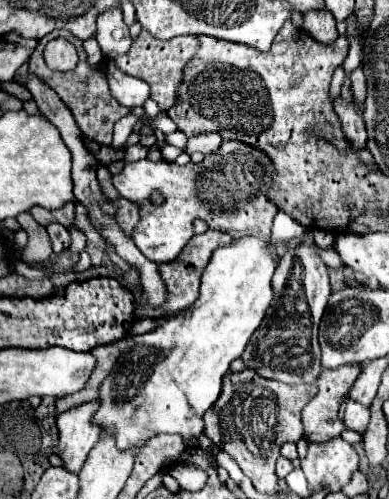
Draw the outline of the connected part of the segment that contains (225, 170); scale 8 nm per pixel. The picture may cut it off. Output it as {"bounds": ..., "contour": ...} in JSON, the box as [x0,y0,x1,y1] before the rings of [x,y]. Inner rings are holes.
{"bounds":[112,141,277,263],"contour":[[[223,141],[221,149],[217,155],[205,155],[203,163],[187,163],[187,165],[177,165],[169,161],[133,161],[125,163],[123,171],[112,177],[112,182],[121,197],[129,201],[141,203],[141,219],[133,231],[133,241],[139,245],[139,251],[149,255],[157,263],[167,263],[173,261],[185,243],[193,237],[193,221],[203,219],[209,221],[209,229],[219,229],[225,233],[231,233],[233,239],[241,237],[259,237],[263,241],[269,241],[271,235],[271,223],[273,217],[277,215],[277,207],[267,199],[267,189],[271,187],[271,177],[273,177],[273,165],[265,153],[261,153],[255,147],[249,147],[239,141]],[[151,191],[161,191],[165,195],[165,203],[155,207],[151,205]]]}

